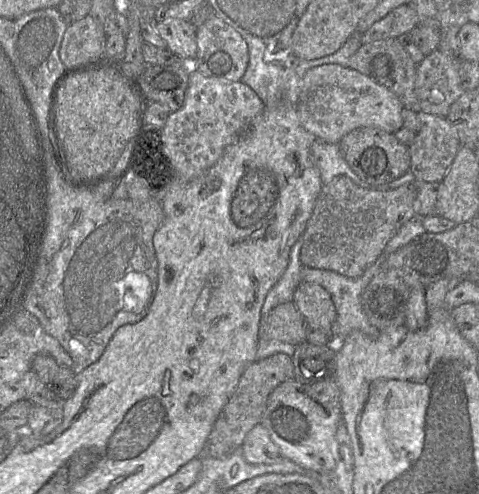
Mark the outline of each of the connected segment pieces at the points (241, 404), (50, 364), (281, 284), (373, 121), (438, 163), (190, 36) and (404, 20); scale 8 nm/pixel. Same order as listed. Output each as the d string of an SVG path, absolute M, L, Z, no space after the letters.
M276 353L248 364L235 392L216 419L200 457L225 458L237 449L241 450L247 433L261 423L271 392L288 380L294 380L294 367L292 358L285 353Z
M37 354L31 364L32 371L61 402L69 399L76 389L76 371L57 363L47 354Z
M302 236L295 242L290 250L288 266L266 295L262 306L262 315L266 315L274 307L293 301L293 295L300 282L300 271L303 267L300 260L300 250L303 245Z
M337 64L308 70L301 80L301 90L295 106L303 127L316 139L332 144L338 144L346 134L360 127L378 128L394 134L403 126L401 112L404 108L394 93L360 72Z
M418 112L420 129L409 146L410 171L416 180L440 183L461 147L445 117Z
M171 19L157 24L156 29L159 35L167 43L167 48L182 59L196 59L197 42L196 30L189 20Z
M409 4L400 5L364 32L361 35L361 43L367 44L378 40L397 38L402 34L409 33L418 25L418 22L417 13Z

